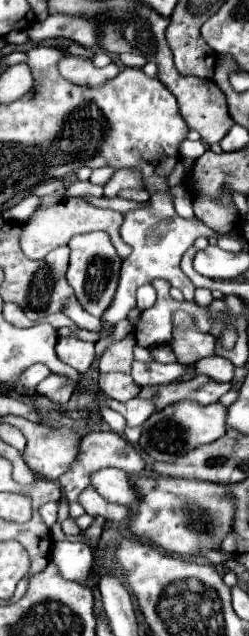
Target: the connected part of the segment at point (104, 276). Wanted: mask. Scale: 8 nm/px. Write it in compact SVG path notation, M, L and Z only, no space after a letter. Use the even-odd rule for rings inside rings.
M88 232L78 234L68 242L72 254L70 254L70 266L68 266L68 282L74 288L74 294L82 308L94 316L102 316L106 306L110 306L114 292L118 288L120 280L120 266L122 258L116 254L116 248L110 242L110 236L106 232Z

